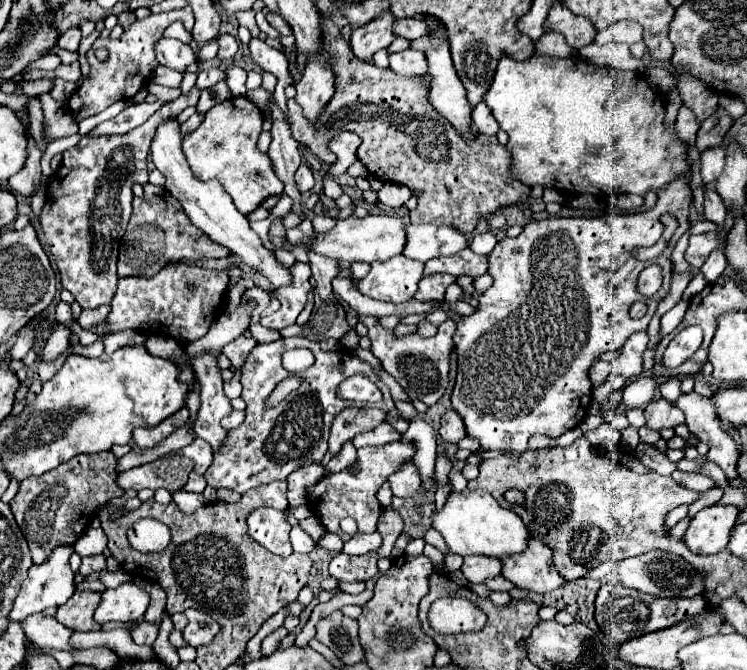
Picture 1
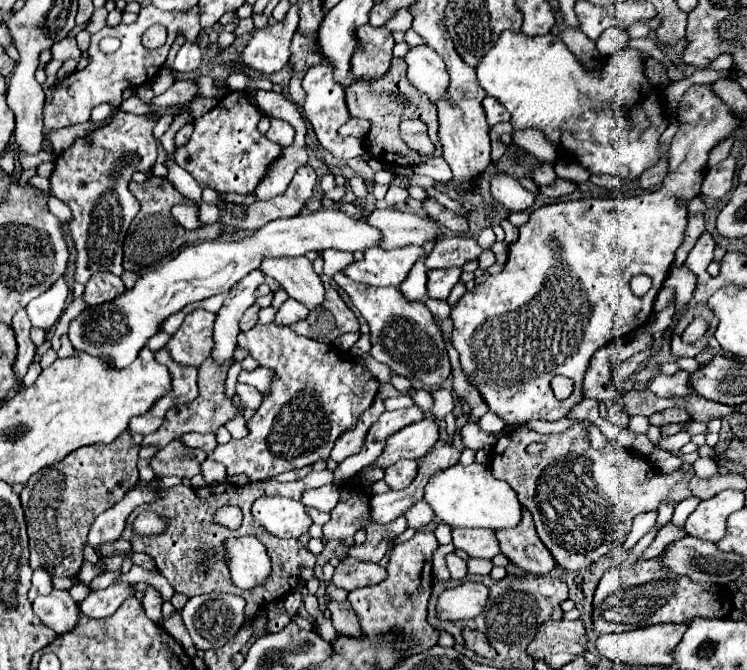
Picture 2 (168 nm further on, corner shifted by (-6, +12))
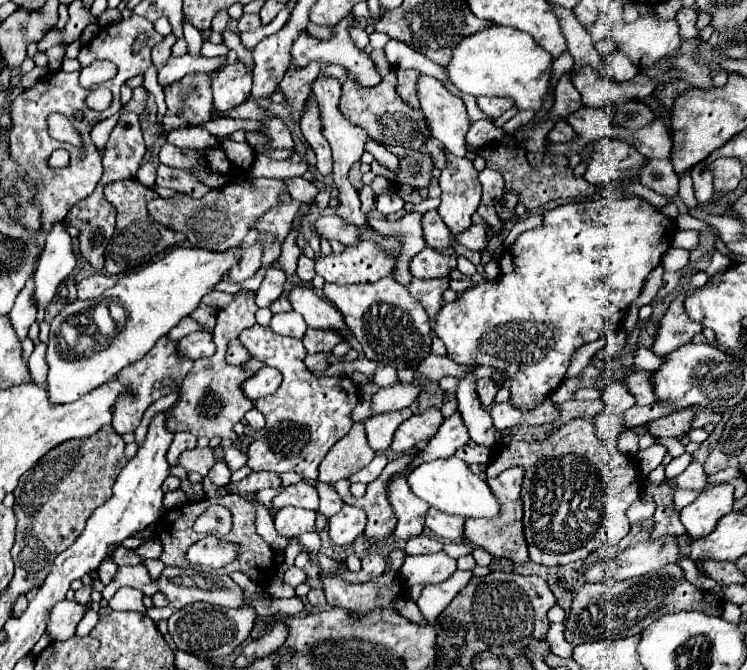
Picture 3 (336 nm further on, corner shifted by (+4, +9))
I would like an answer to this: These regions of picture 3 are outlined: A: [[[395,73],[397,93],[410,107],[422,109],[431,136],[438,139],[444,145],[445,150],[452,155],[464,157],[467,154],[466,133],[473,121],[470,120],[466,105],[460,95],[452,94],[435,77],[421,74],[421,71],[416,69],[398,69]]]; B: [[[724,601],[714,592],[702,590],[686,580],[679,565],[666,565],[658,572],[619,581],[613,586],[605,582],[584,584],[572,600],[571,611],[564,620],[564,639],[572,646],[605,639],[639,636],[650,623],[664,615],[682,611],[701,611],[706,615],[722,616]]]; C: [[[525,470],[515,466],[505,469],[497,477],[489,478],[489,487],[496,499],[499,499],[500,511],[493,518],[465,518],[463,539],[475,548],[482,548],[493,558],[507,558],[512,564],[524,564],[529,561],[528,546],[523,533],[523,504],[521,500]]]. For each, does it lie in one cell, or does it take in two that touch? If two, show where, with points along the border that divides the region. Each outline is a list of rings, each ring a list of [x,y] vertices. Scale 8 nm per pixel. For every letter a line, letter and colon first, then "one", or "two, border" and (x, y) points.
A: two, border (420, 73), (416, 84), (419, 107)
B: one
C: one

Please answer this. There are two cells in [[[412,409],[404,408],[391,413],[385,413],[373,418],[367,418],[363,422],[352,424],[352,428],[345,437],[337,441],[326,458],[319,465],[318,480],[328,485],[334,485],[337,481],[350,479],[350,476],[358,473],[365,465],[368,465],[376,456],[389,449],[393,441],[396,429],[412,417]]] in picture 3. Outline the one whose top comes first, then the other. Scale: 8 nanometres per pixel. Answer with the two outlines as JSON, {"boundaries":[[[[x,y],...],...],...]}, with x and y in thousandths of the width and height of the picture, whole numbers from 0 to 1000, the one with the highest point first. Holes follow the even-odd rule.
{"boundaries":[[[[541,609],[523,616],[515,616],[486,628],[491,658],[497,672],[511,676],[521,670],[530,640],[552,622],[552,610]]],[[[486,630],[471,633],[462,652],[451,658],[427,694],[426,716],[439,724],[469,715],[503,681],[497,672]]]]}

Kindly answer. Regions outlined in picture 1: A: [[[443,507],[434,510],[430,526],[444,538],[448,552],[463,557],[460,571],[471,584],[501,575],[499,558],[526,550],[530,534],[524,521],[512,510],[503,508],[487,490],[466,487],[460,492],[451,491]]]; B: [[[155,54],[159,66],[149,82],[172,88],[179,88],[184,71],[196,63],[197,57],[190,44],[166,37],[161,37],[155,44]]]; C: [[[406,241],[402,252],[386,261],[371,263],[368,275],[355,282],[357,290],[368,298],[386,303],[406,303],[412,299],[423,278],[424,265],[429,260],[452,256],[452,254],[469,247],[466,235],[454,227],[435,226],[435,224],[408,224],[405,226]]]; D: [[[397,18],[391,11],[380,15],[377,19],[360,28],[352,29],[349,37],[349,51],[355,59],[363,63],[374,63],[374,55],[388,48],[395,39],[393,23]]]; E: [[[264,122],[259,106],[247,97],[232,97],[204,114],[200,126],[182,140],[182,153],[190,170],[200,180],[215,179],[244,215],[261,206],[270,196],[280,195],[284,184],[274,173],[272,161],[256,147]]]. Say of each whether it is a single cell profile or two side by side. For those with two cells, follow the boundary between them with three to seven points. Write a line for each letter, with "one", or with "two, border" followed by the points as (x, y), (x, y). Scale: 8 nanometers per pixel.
A: two, border (463, 557), (472, 553), (484, 553), (495, 556), (498, 559)
B: two, border (159, 64), (171, 68), (183, 73)
C: two, border (400, 253), (407, 258), (417, 259), (424, 263)
D: one
E: one

